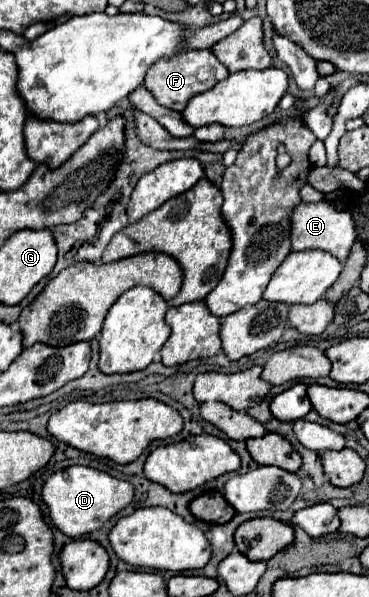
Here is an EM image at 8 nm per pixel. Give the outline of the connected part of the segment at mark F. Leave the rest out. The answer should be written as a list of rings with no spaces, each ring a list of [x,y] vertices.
[[[184,50],[176,58],[156,62],[156,66],[152,66],[152,70],[148,70],[144,86],[148,90],[152,90],[152,94],[156,96],[156,100],[162,106],[182,112],[186,108],[186,104],[190,102],[190,98],[194,98],[200,92],[206,92],[220,80],[228,78],[228,74],[230,72],[226,70],[226,66],[220,64],[220,60],[210,50]]]

